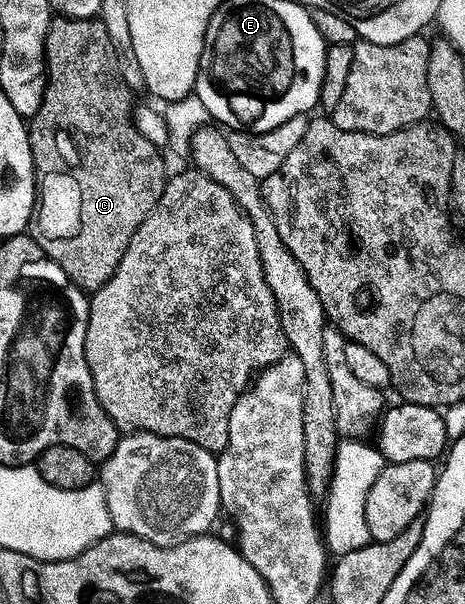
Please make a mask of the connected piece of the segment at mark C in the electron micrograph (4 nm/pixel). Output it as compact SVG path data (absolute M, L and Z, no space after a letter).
M60 16L56 17L47 36L46 77L47 88L44 92L44 100L40 111L29 122L35 173L38 185L41 187L41 197L37 202L37 226L39 222L37 241L48 257L64 270L66 276L75 286L84 292L94 292L105 288L105 284L109 284L109 280L113 280L121 260L125 260L125 252L129 252L129 244L133 244L133 236L139 231L141 224L145 224L145 220L149 220L153 208L157 208L157 204L161 200L169 181L167 162L163 159L162 152L135 127L135 118L131 115L131 109L135 106L134 100L131 99L133 91L129 84L126 83L125 76L122 75L118 54L114 50L113 43L109 38L109 32L106 31L103 21L94 18L69 19Z

